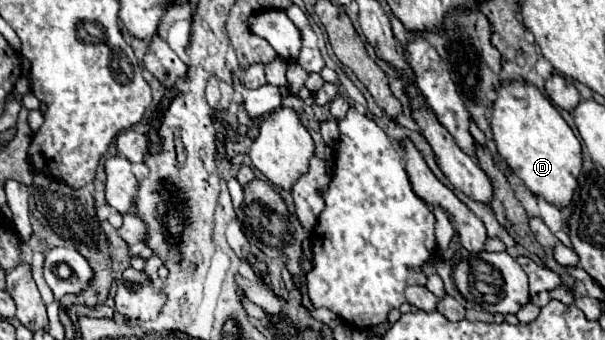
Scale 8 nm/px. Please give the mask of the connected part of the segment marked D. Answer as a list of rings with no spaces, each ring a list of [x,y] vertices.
[[[502,83],[492,111],[492,135],[498,153],[514,175],[538,197],[556,207],[572,203],[582,171],[582,145],[556,107],[530,83]]]

